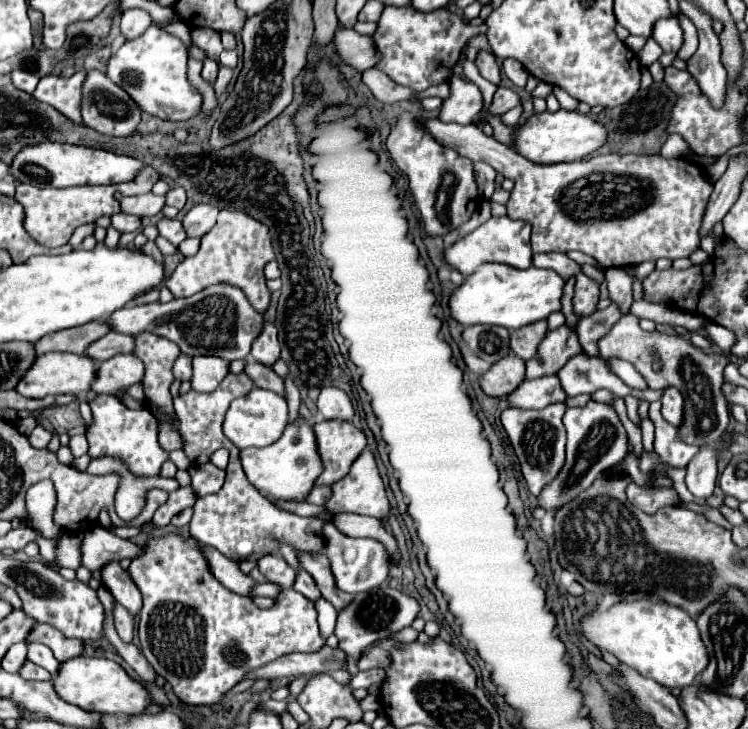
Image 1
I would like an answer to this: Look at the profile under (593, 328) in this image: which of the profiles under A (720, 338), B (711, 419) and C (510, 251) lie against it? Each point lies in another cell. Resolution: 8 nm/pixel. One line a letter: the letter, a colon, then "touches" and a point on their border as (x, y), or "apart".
A: apart
B: touches (604, 335)
C: apart

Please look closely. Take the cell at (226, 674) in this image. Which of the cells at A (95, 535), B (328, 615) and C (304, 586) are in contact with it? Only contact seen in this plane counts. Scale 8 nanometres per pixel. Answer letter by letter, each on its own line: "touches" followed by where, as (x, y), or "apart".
A: touches (140, 555)
B: touches (317, 622)
C: touches (303, 595)

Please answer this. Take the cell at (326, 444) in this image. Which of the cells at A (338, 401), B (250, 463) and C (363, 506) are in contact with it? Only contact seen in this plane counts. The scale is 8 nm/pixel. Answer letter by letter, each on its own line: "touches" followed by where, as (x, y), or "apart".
A: touches (335, 419)
B: touches (318, 453)
C: touches (350, 467)

